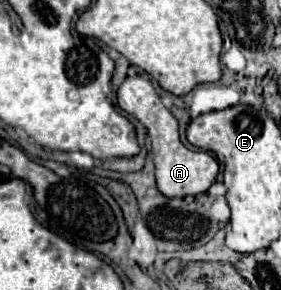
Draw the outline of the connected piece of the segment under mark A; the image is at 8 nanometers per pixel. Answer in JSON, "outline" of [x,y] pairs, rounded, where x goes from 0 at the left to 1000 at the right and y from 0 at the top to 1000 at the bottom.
{"outline":[[[512,259],[448,266],[420,307],[420,362],[456,397],[484,403],[520,445],[541,497],[544,562],[555,569],[555,638],[591,679],[662,679],[733,666],[776,603],[769,548],[733,521],[683,521],[648,500],[633,472],[626,403],[577,362],[569,328],[541,300],[534,272]]]}

